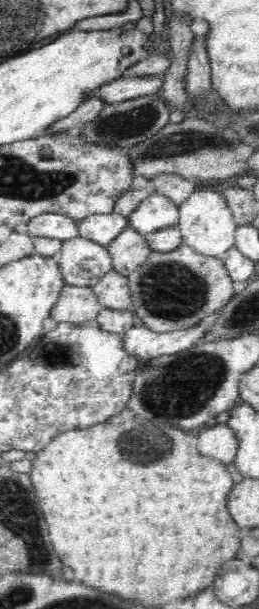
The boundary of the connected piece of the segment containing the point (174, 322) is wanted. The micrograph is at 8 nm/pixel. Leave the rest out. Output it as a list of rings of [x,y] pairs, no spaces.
[[[185,244],[169,252],[151,251],[149,257],[137,266],[128,276],[135,317],[138,323],[159,333],[167,333],[177,329],[187,329],[187,325],[199,323],[207,315],[219,311],[233,297],[233,280],[221,257],[209,257],[196,252]]]

